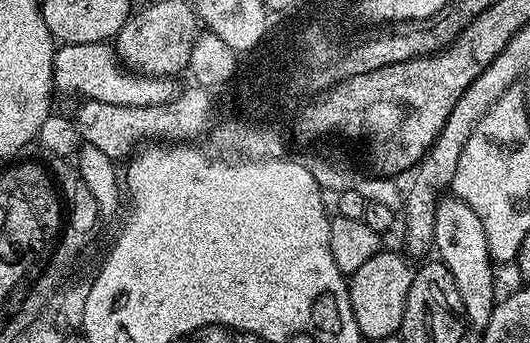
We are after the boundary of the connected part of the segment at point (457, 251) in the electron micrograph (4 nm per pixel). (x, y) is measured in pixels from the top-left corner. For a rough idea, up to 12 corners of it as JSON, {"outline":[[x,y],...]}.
{"outline":[[442,196],[432,248],[466,318],[489,318],[495,262],[479,215]]}

